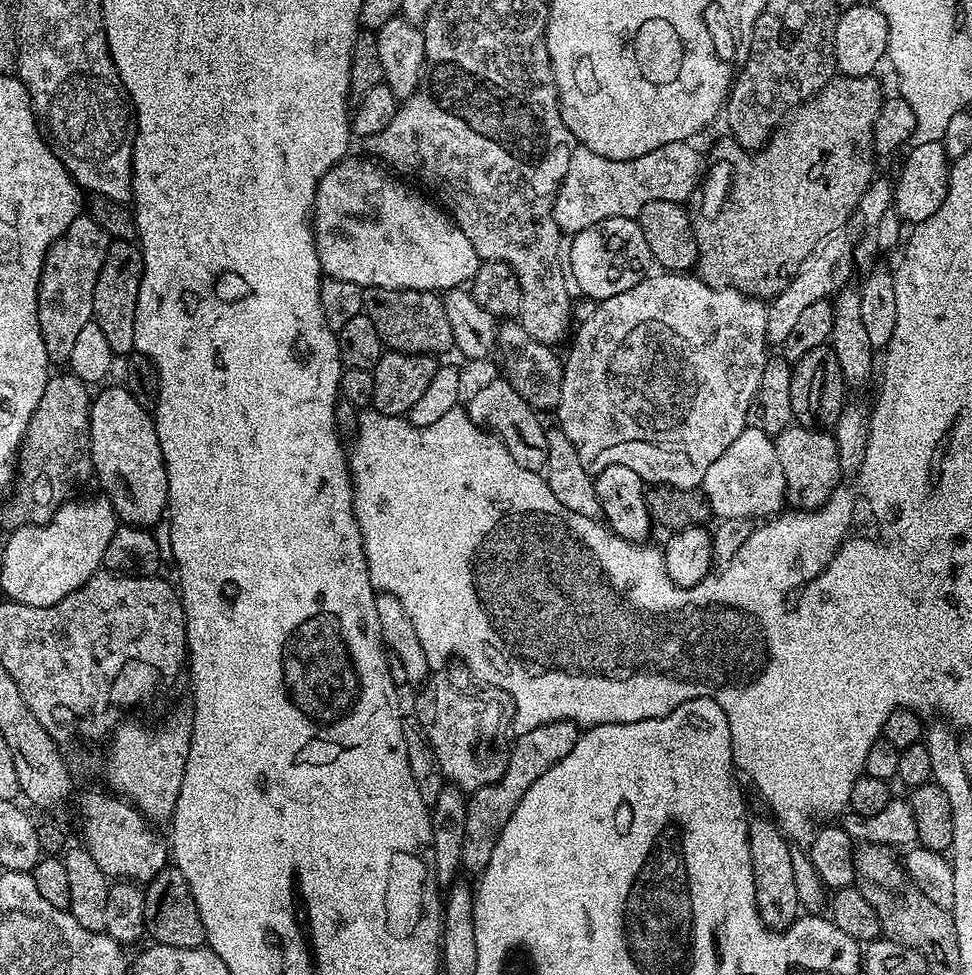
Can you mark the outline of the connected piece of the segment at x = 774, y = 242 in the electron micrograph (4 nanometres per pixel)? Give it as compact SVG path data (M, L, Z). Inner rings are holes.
M837 75L818 94L814 94L810 99L805 100L795 112L785 119L784 123L772 133L772 137L767 144L759 150L743 148L740 143L731 138L720 140L712 148L712 160L716 164L707 165L703 181L698 189L698 195L690 208L692 217L692 229L694 238L698 242L699 258L696 259L695 275L700 277L702 282L706 282L715 288L733 288L747 296L755 296L757 300L765 302L771 301L786 286L796 271L800 268L802 261L809 256L831 232L841 231L844 224L855 213L860 199L866 194L866 190L872 184L877 163L876 149L874 148L874 122L878 122L878 110L882 106L886 92L880 89L880 84L876 81L875 75L870 76L842 76Z

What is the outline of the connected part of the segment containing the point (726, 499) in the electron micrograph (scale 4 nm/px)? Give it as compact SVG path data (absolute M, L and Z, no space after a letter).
M744 428L742 434L726 446L726 454L706 470L702 491L708 499L711 515L720 520L748 519L756 522L777 515L785 507L788 491L782 462L778 462L775 439L757 428Z

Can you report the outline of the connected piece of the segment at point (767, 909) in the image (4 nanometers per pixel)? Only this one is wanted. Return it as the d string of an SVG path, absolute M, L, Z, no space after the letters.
M756 818L748 821L748 841L750 842L750 866L754 874L754 894L760 920L771 932L784 933L802 915L791 862L793 849L775 823L767 824L766 821L756 820Z

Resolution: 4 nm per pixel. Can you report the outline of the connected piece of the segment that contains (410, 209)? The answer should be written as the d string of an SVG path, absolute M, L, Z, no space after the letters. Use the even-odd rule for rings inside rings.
M368 158L352 159L338 161L316 187L310 223L321 273L342 282L354 282L362 289L405 288L443 294L450 288L467 285L482 261L451 215L427 195L419 196L415 187L407 188L403 179L389 174L379 163Z

